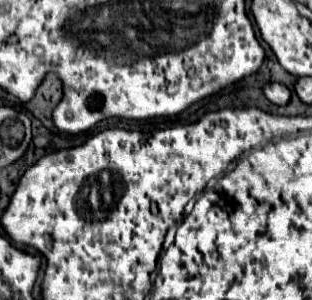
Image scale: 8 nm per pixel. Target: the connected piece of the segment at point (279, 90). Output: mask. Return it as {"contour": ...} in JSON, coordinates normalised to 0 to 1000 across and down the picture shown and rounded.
{"contour":[[[859,273],[846,287],[846,313],[853,313],[853,327],[865,340],[878,340],[891,353],[897,347],[923,347],[923,333],[929,333],[929,300],[910,280],[897,280],[897,273]]]}

